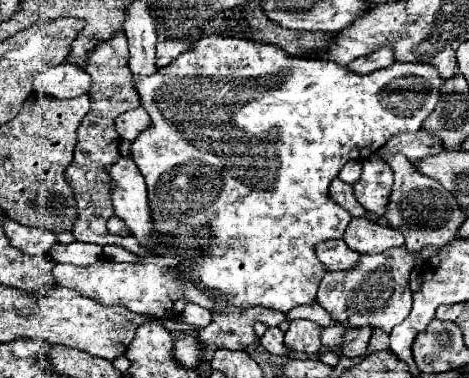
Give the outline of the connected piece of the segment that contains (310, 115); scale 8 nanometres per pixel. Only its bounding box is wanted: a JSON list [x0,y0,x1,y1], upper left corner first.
[54,34,444,320]

